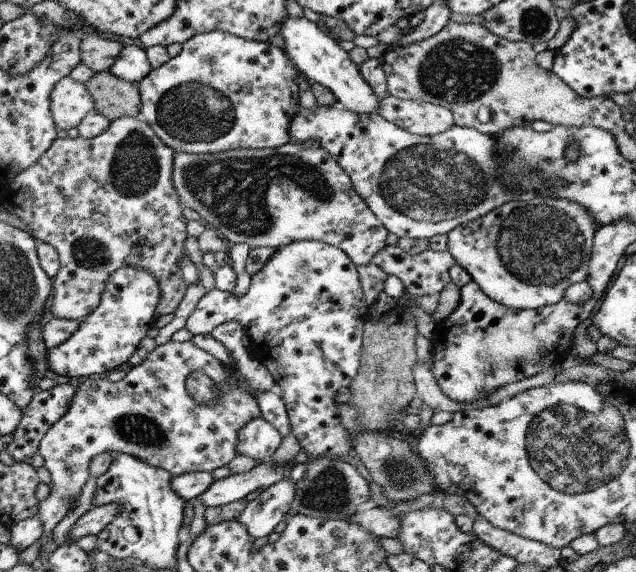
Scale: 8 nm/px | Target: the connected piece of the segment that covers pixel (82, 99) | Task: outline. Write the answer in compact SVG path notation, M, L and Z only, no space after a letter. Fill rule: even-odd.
M63 77L54 84L49 94L51 120L59 130L75 128L82 118L93 109L93 100L83 83Z

